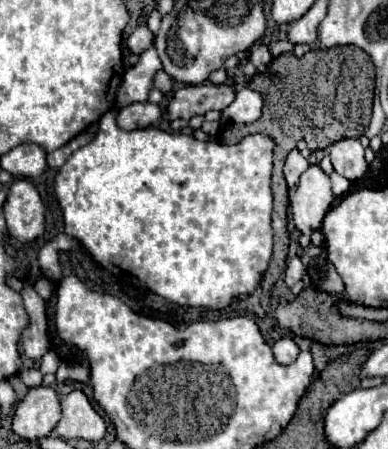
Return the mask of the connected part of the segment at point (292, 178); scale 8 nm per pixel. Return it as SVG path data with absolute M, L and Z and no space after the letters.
M298 149L290 152L290 159L285 160L285 179L290 182L290 188L296 186L299 182L300 176L308 169L308 161L300 155Z

